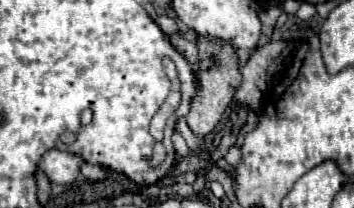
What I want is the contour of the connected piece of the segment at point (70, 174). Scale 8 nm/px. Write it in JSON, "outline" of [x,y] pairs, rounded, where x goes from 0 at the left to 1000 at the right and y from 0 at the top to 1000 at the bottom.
{"outline":[[[150,712],[116,750],[110,808],[133,837],[133,856],[150,885],[201,885],[223,837],[229,779],[234,760],[223,740],[201,740],[201,731]]]}

